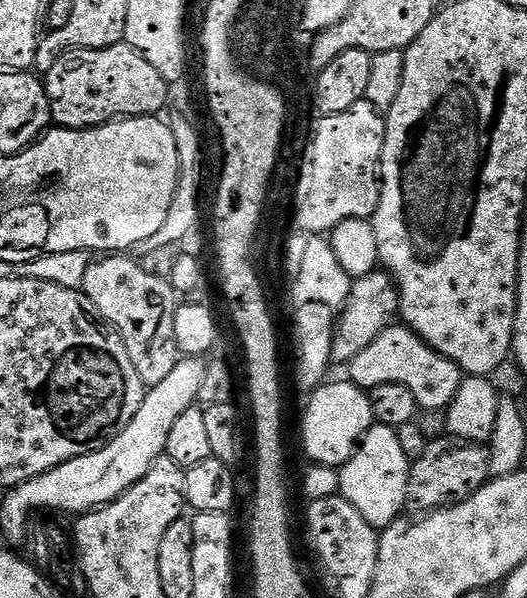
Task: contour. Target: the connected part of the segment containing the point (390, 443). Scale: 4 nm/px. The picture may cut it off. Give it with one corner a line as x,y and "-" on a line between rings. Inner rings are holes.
375,423
359,442
355,454
339,469
339,491
346,501
361,511
365,523
382,531
404,516
410,474
411,461
397,439
397,429

